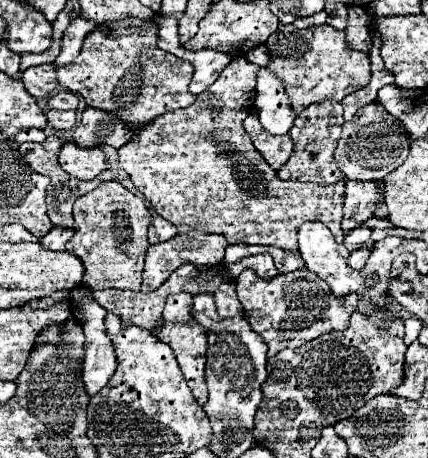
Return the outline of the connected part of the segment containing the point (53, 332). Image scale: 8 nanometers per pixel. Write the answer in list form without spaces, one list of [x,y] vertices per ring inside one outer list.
[[[52,324],[50,328],[46,328],[38,338],[36,342],[52,342],[52,344],[58,344],[60,342],[60,324]]]

